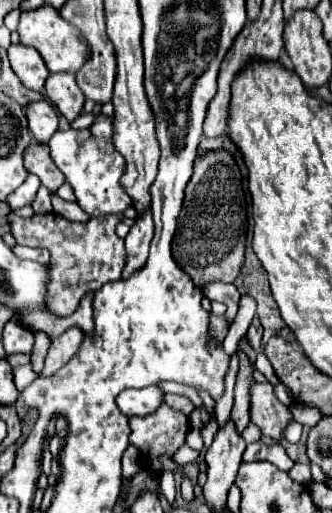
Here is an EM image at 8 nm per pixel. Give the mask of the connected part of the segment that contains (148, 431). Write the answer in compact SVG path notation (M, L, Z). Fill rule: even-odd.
M167 404L157 408L157 412L145 416L145 418L131 418L131 436L129 442L141 452L145 464L161 474L161 472L173 472L173 474L183 474L183 464L177 464L173 460L173 454L185 444L185 434L187 434L187 416L171 410Z

